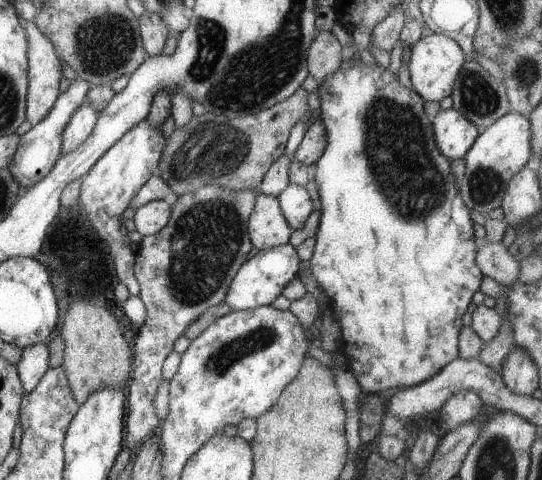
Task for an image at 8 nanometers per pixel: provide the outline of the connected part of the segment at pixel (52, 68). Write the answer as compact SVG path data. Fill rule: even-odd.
M32 21L25 23L24 30L27 40L27 94L24 114L25 121L30 126L34 126L50 112L50 108L58 96L58 82L62 66L58 61L56 49L50 44L50 40L34 26Z

